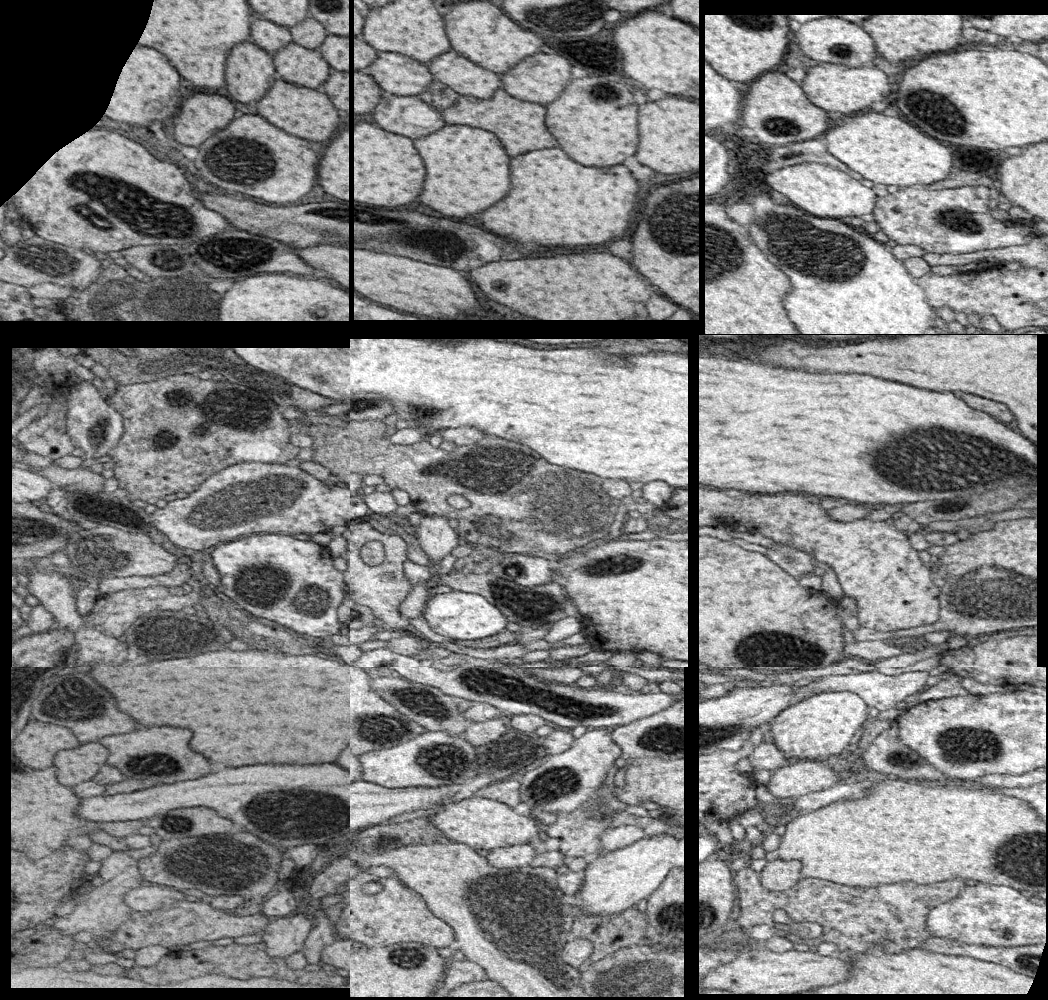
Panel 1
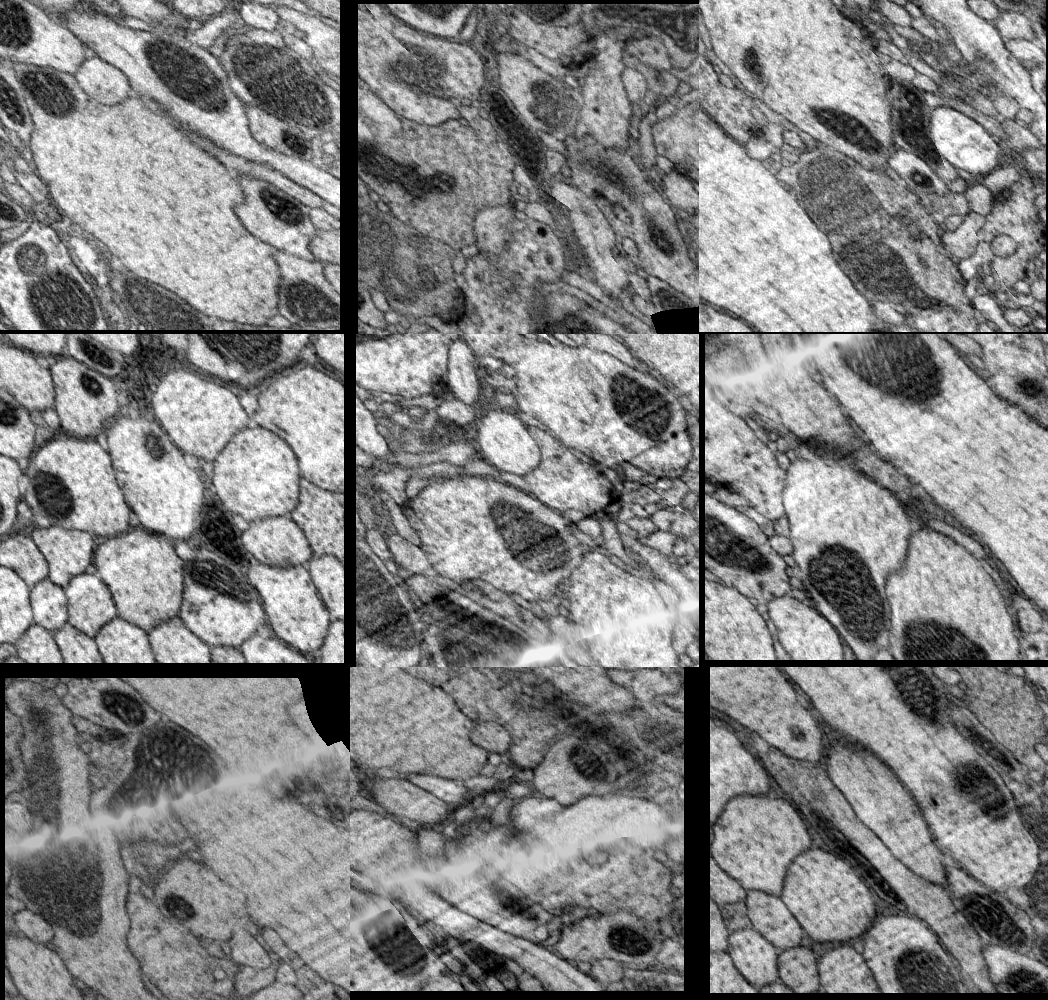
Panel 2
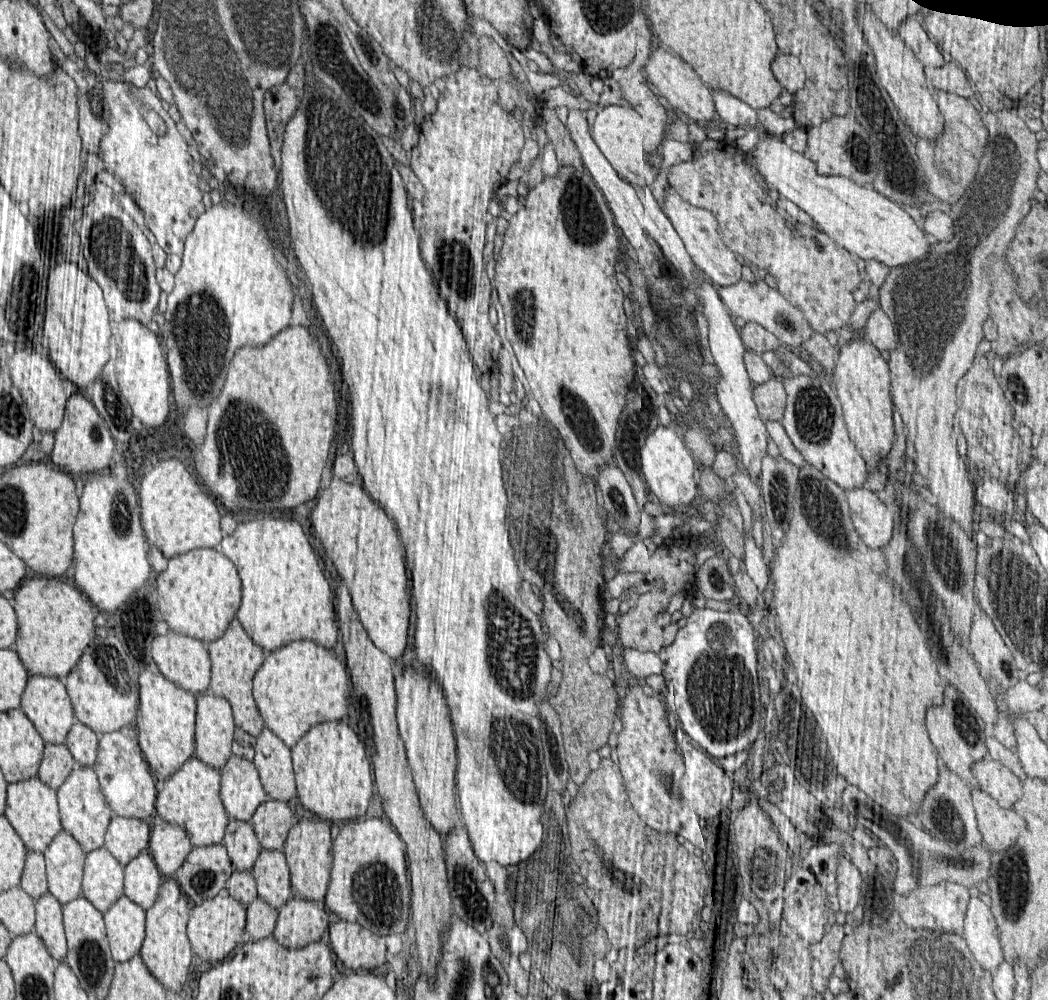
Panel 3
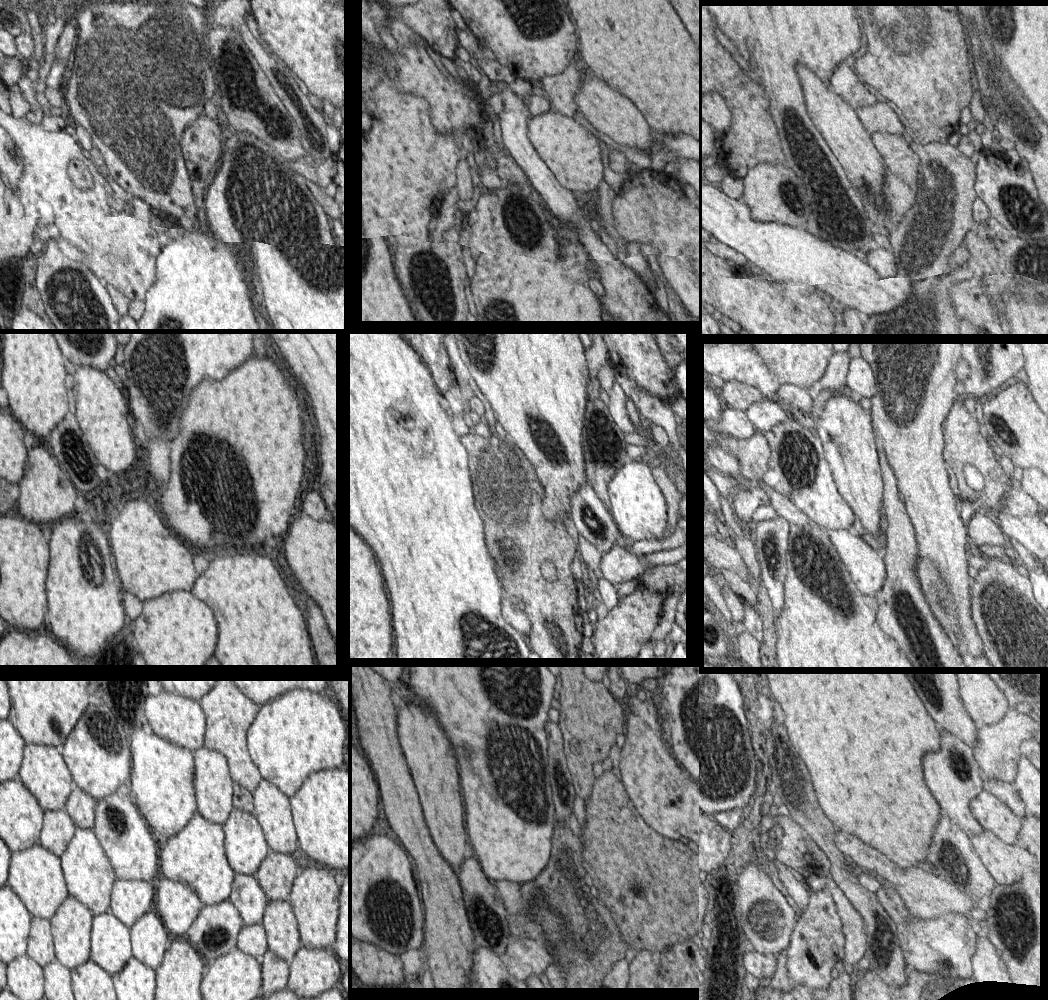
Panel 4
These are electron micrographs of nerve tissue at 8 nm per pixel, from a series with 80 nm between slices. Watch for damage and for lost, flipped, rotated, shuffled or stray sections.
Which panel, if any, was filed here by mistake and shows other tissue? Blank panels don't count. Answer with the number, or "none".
none

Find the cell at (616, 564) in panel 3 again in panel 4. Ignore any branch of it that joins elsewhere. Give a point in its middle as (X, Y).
(619, 566)

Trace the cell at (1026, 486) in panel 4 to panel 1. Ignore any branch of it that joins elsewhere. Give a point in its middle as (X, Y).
(343, 954)

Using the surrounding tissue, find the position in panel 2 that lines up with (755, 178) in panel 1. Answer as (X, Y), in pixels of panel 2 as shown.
(149, 363)

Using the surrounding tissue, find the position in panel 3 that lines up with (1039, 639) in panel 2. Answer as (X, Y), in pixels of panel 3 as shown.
(343, 490)

